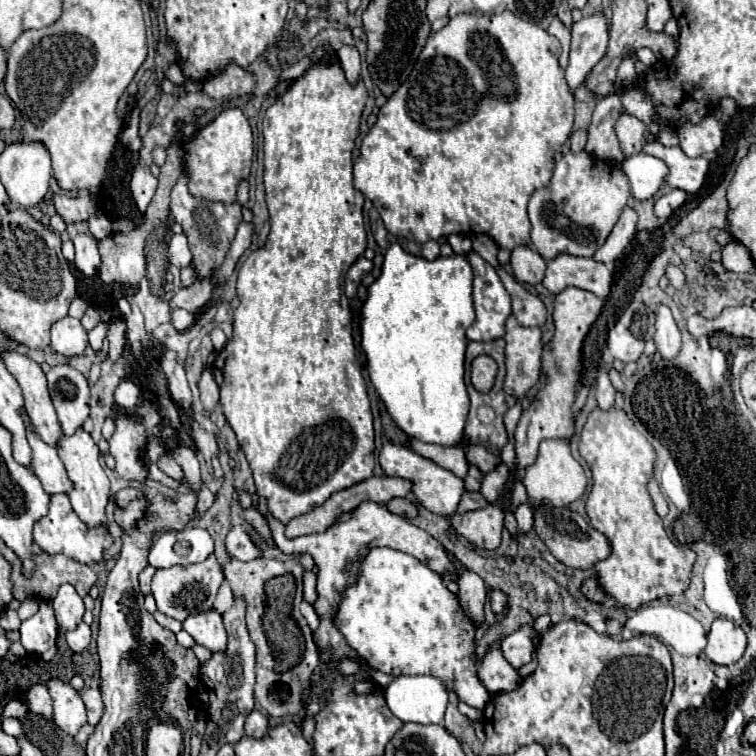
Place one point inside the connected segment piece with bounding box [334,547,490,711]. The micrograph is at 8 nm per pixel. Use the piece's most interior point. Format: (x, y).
(398, 616)

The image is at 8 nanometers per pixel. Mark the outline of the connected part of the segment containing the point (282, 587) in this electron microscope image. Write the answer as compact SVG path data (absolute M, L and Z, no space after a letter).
M282 575L282 577L270 579L266 583L268 601L266 601L266 613L262 617L262 625L264 625L264 633L268 637L268 645L272 649L274 661L276 661L274 669L278 673L284 673L286 669L292 669L294 665L298 665L298 661L302 661L302 653L304 653L304 635L292 617L292 601L294 601L292 589L296 589L294 575Z

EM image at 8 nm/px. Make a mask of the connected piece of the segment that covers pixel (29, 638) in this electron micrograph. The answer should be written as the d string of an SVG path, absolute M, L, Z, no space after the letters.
M42 599L38 613L32 615L30 619L22 621L20 635L22 635L20 643L24 645L24 649L30 655L40 655L40 653L48 651L50 647L54 647L56 635L58 635L58 625L56 625L56 617L54 617L54 609L52 609L50 601Z

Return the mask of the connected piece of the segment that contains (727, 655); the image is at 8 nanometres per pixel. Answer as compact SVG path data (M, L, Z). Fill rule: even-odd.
M716 619L708 631L706 655L716 665L736 663L746 649L746 633L742 627L728 619Z

